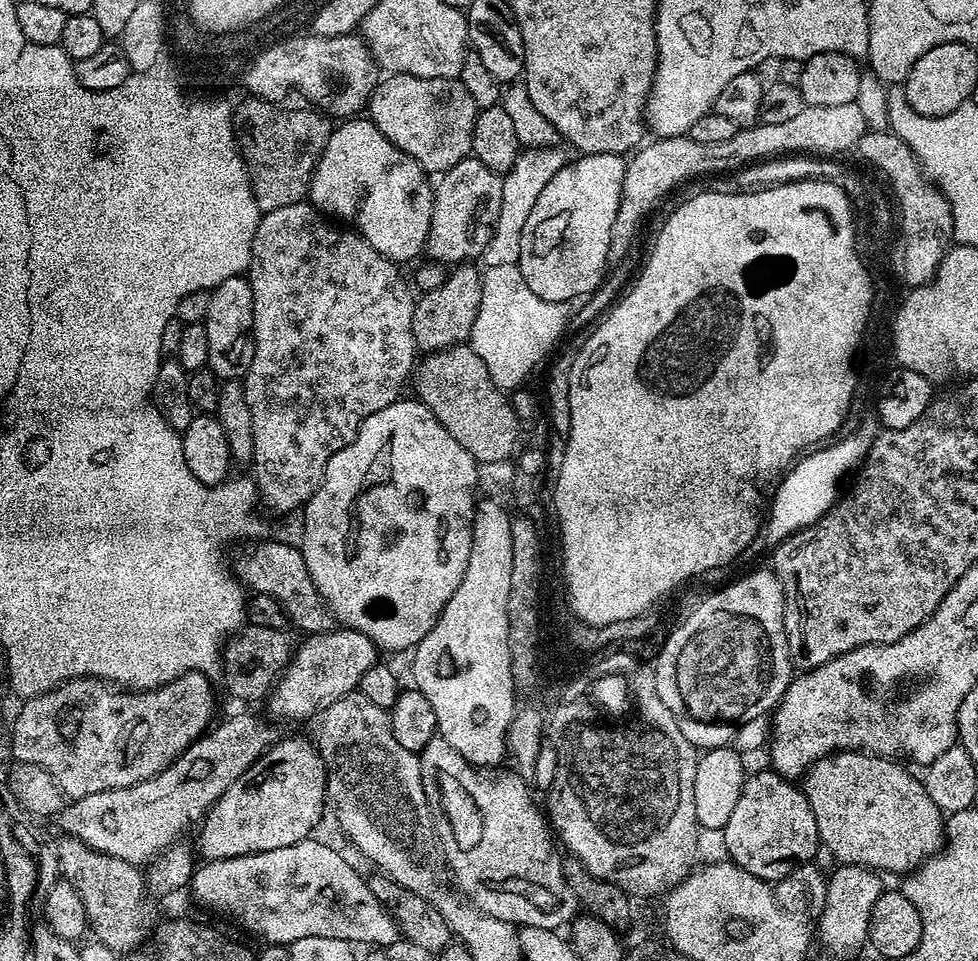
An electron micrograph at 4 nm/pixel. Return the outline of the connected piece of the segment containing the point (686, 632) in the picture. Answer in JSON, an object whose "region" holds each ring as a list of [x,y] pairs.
{"region":[[[767,567],[760,568],[757,572],[748,572],[741,580],[736,580],[733,584],[728,584],[725,588],[717,590],[713,596],[708,596],[668,637],[664,640],[664,645],[660,648],[660,657],[654,661],[656,669],[656,681],[658,682],[658,698],[666,702],[666,710],[674,714],[678,722],[678,730],[686,734],[686,742],[690,742],[697,750],[707,750],[709,748],[725,747],[735,737],[737,726],[746,723],[750,719],[771,713],[776,704],[779,703],[784,692],[788,689],[788,684],[794,675],[794,656],[790,651],[790,637],[784,629],[784,591],[778,582],[776,573]]]}

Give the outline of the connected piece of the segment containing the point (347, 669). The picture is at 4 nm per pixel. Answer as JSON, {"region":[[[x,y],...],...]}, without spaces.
{"region":[[[337,626],[332,632],[314,632],[295,645],[291,660],[276,677],[266,697],[267,715],[280,720],[308,720],[319,717],[338,698],[359,689],[362,674],[378,663],[378,649],[366,634],[353,628]]]}

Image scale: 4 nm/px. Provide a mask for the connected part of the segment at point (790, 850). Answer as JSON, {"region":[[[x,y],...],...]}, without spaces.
{"region":[[[774,770],[768,772],[756,772],[745,779],[742,790],[738,794],[738,803],[734,805],[734,811],[730,813],[730,822],[722,830],[724,836],[724,848],[727,859],[732,863],[742,866],[750,874],[769,882],[779,882],[793,872],[801,864],[809,863],[813,859],[816,848],[821,847],[818,834],[818,822],[814,822],[814,810],[810,810],[808,797],[799,787],[796,788],[791,779],[779,776]]]}

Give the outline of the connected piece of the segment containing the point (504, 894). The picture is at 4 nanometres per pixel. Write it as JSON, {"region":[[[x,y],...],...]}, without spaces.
{"region":[[[513,770],[502,773],[497,780],[487,780],[483,771],[477,776],[468,772],[468,780],[476,780],[476,784],[468,784],[467,792],[476,788],[484,816],[484,838],[480,850],[468,854],[468,870],[462,868],[460,874],[450,874],[455,891],[484,916],[522,928],[560,930],[563,924],[571,925],[578,915],[578,901],[564,877],[561,857],[556,857],[557,845],[549,821],[528,793],[530,784]]]}

